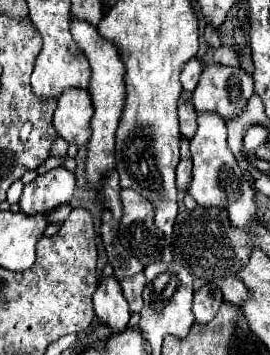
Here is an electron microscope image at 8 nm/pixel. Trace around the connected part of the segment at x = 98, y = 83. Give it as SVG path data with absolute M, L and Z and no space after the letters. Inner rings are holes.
M76 17L70 19L70 33L74 37L74 41L78 43L80 51L84 53L84 57L88 59L90 67L92 67L92 77L90 77L90 87L88 93L92 97L92 105L94 105L94 117L92 117L92 137L88 141L88 153L86 153L86 183L92 189L100 189L102 187L102 179L106 179L108 171L114 169L114 135L122 117L122 109L124 109L124 97L126 97L126 85L124 85L124 77L126 77L126 69L122 63L122 57L118 53L118 49L114 47L114 43L110 43L108 39L98 35L98 29L94 25L88 25L88 21L80 21Z

